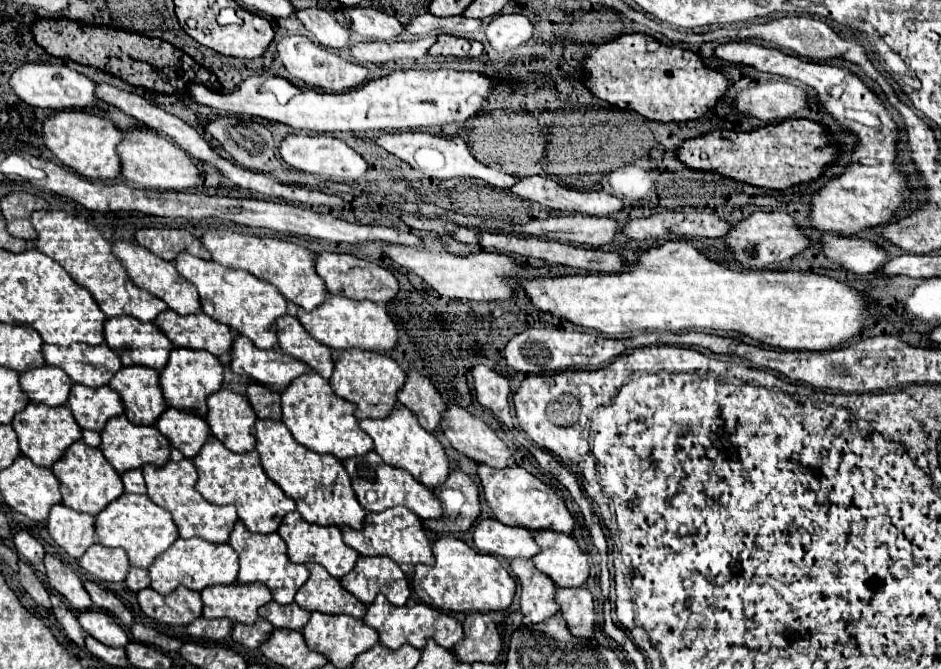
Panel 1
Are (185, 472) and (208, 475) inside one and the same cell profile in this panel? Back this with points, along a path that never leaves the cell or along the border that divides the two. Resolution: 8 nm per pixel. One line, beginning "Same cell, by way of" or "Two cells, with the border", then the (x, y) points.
Two cells, with the border (192, 459), (198, 470), (198, 480), (195, 484), (197, 492), (205, 500), (211, 502), (211, 504), (235, 506), (238, 521)

